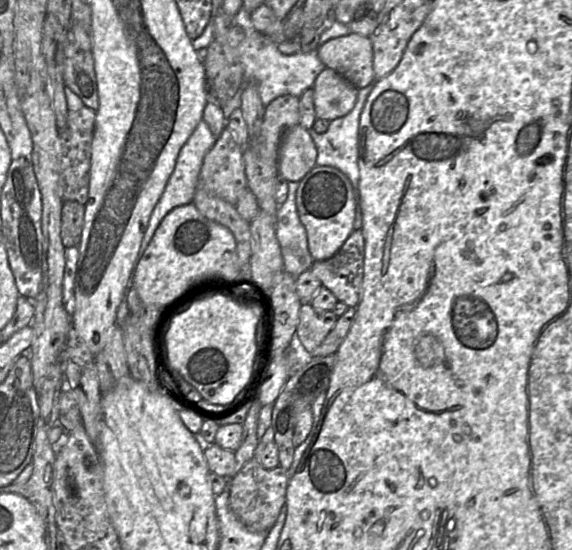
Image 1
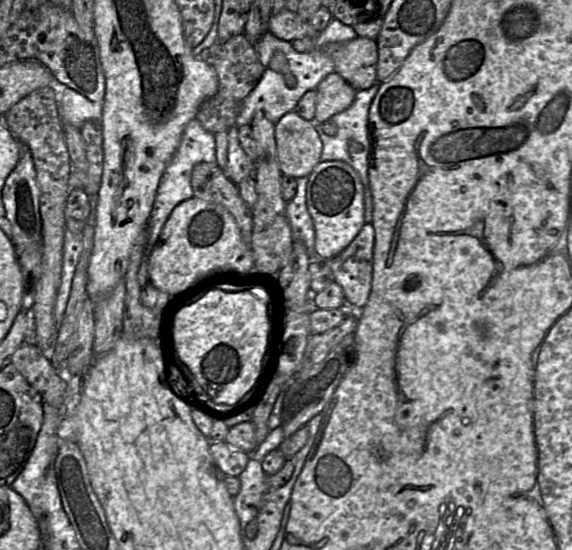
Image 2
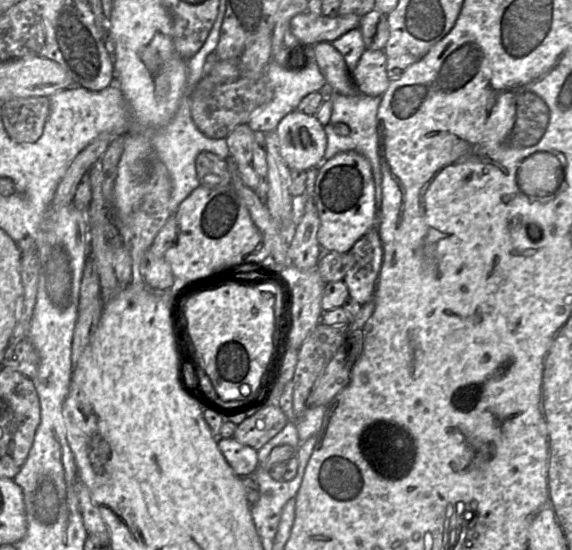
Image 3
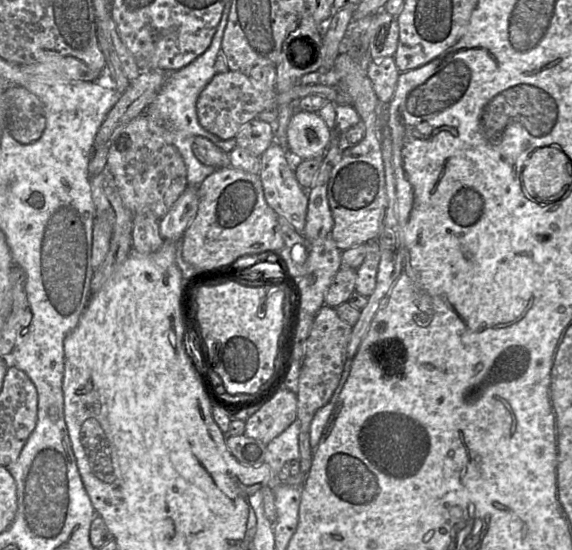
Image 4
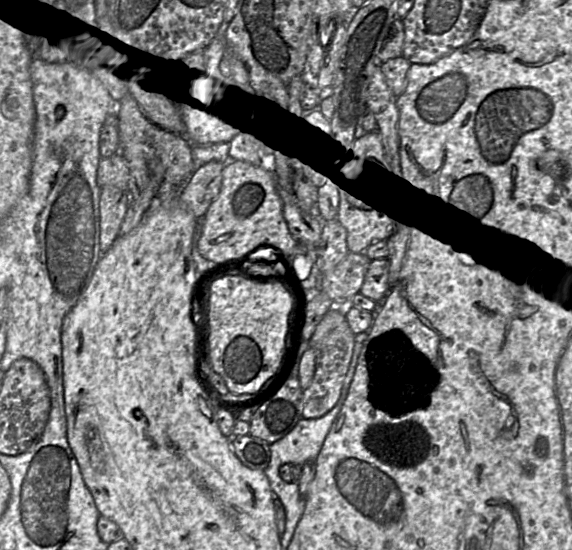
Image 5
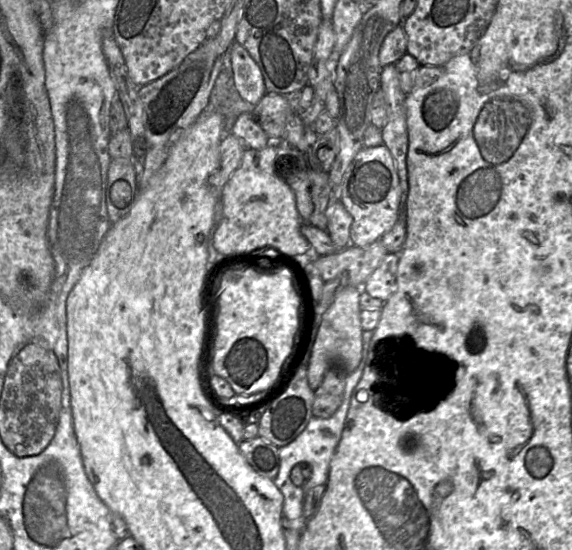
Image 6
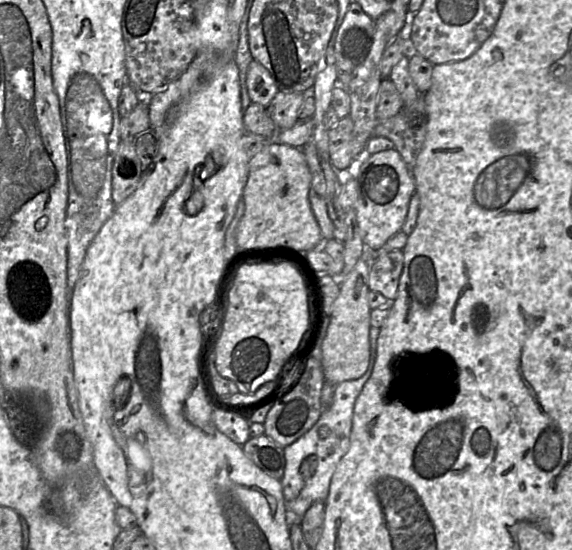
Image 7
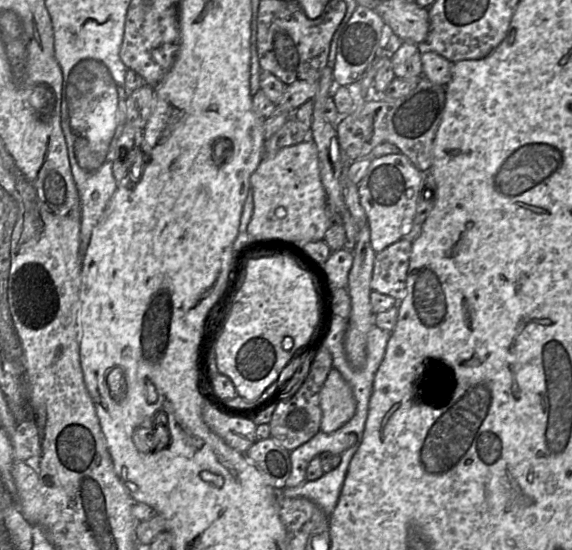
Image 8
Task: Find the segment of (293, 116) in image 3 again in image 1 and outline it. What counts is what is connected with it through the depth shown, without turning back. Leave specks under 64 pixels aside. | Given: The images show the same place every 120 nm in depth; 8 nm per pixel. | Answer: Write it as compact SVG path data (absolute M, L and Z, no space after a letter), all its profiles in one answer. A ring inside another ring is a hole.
M300 124L287 130L279 148L278 169L287 181L300 182L317 164L317 147Z

